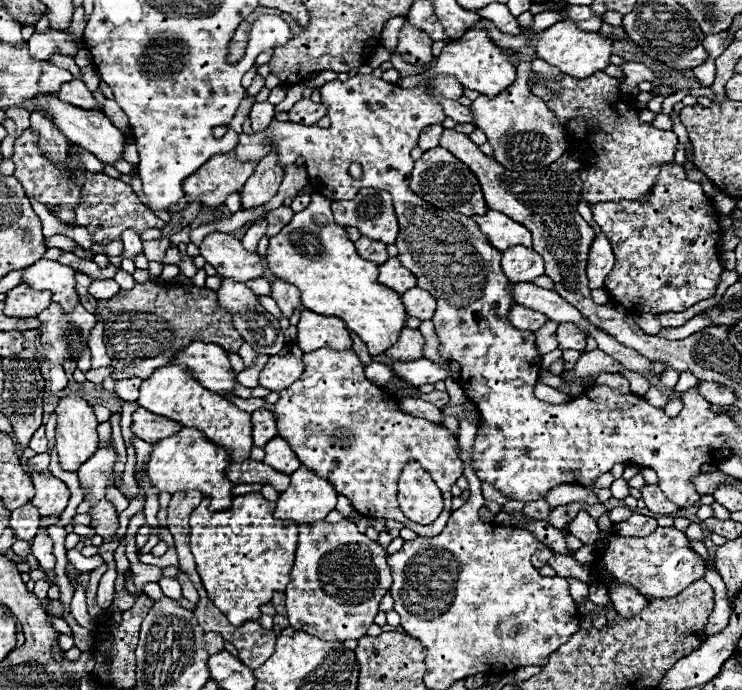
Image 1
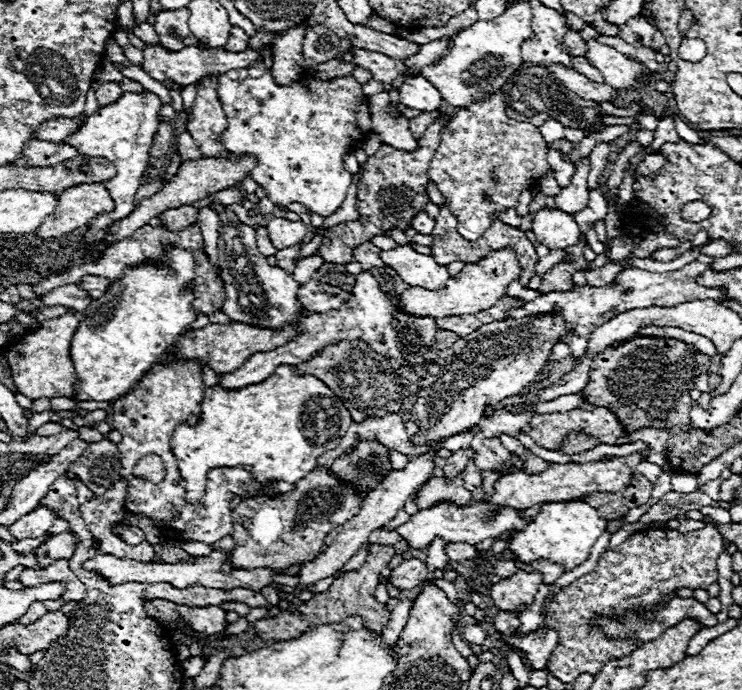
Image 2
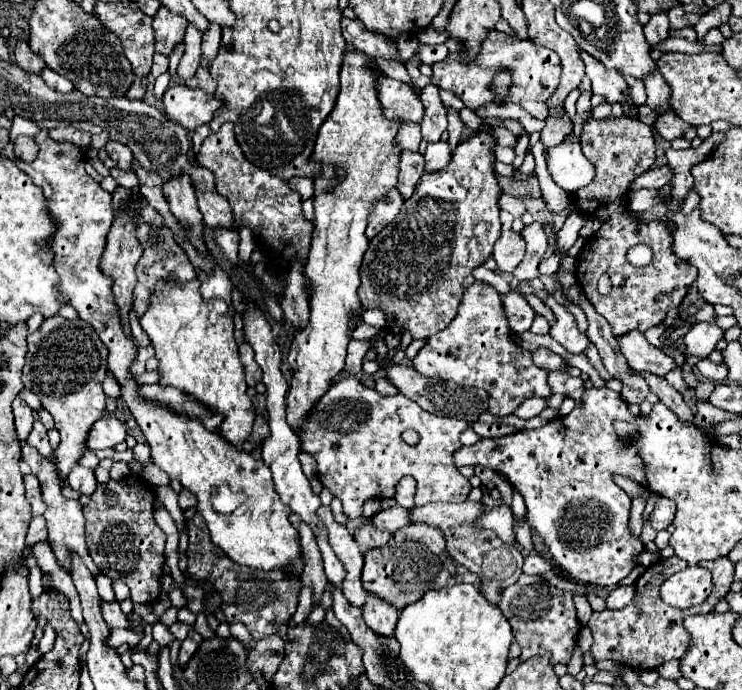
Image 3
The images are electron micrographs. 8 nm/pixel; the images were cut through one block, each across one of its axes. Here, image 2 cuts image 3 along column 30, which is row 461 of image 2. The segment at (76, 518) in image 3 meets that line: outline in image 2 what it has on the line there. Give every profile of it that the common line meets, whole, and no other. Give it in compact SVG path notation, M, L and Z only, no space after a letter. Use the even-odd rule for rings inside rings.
M466 450L466 452L454 452L454 454L446 460L444 476L446 476L448 480L456 478L458 474L462 474L462 472L464 472L466 462L468 462L468 460L474 460L474 456L476 456L476 454L474 454L472 450Z

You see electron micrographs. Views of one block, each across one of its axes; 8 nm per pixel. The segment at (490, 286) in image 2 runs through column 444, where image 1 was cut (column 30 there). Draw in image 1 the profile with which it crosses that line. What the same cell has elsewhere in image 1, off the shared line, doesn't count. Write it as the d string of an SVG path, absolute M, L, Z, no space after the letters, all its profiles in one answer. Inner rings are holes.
M22 282L20 286L16 286L8 292L4 314L14 316L14 318L38 316L44 308L50 306L50 298L52 298L52 292L34 290L26 282Z

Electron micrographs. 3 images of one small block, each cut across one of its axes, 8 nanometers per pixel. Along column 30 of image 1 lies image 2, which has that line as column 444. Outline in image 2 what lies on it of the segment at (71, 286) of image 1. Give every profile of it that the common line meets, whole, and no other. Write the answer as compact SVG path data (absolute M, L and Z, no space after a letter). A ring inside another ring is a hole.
M396 246L394 250L380 252L380 258L396 270L396 274L410 286L420 286L428 290L444 288L450 280L448 268L438 264L432 256L418 254L410 246Z

